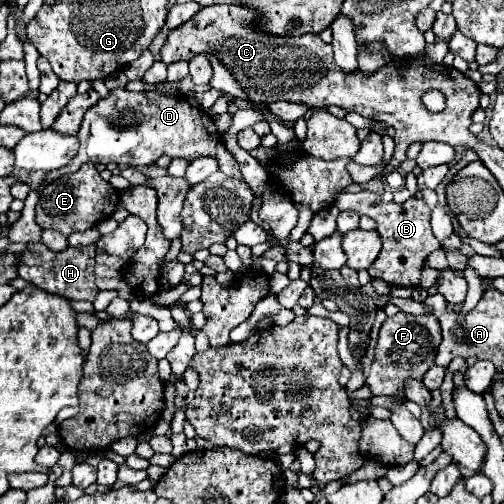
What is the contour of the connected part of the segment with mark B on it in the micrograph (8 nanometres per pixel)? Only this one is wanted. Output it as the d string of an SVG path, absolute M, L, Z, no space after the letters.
M361 190L357 194L341 192L337 196L335 205L341 212L357 212L359 216L369 216L377 222L377 232L383 240L383 250L373 262L373 266L369 268L371 278L385 280L391 286L417 286L419 284L425 258L437 248L441 248L441 244L437 244L437 238L433 236L431 226L429 226L431 210L425 206L421 198L409 198L403 204L395 204L395 202L383 204L379 200L379 194Z

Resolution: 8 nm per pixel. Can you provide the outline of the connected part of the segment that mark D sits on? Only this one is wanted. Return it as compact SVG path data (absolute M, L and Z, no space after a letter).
M115 88L109 92L109 96L101 98L93 108L89 108L85 112L81 130L77 134L81 146L77 156L65 166L59 168L57 172L49 172L47 174L47 182L55 180L63 174L73 174L79 170L81 164L85 162L93 162L93 164L109 164L115 162L119 166L151 166L155 164L155 160L163 154L171 156L171 158L183 158L183 160L195 160L201 156L213 156L219 164L219 170L225 172L227 176L235 176L241 178L241 168L237 164L237 160L233 158L233 154L225 148L221 134L217 130L217 126L213 124L213 120L199 108L191 106L189 100L185 96L173 96L173 94L163 94L159 90L149 90L149 92L131 92L127 88Z

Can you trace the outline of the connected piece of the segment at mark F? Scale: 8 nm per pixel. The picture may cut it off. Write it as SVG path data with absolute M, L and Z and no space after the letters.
M399 312L387 318L379 330L379 340L375 346L375 356L365 378L371 394L397 394L405 388L407 378L423 380L425 372L435 364L435 352L441 344L441 328L433 314L413 316Z

